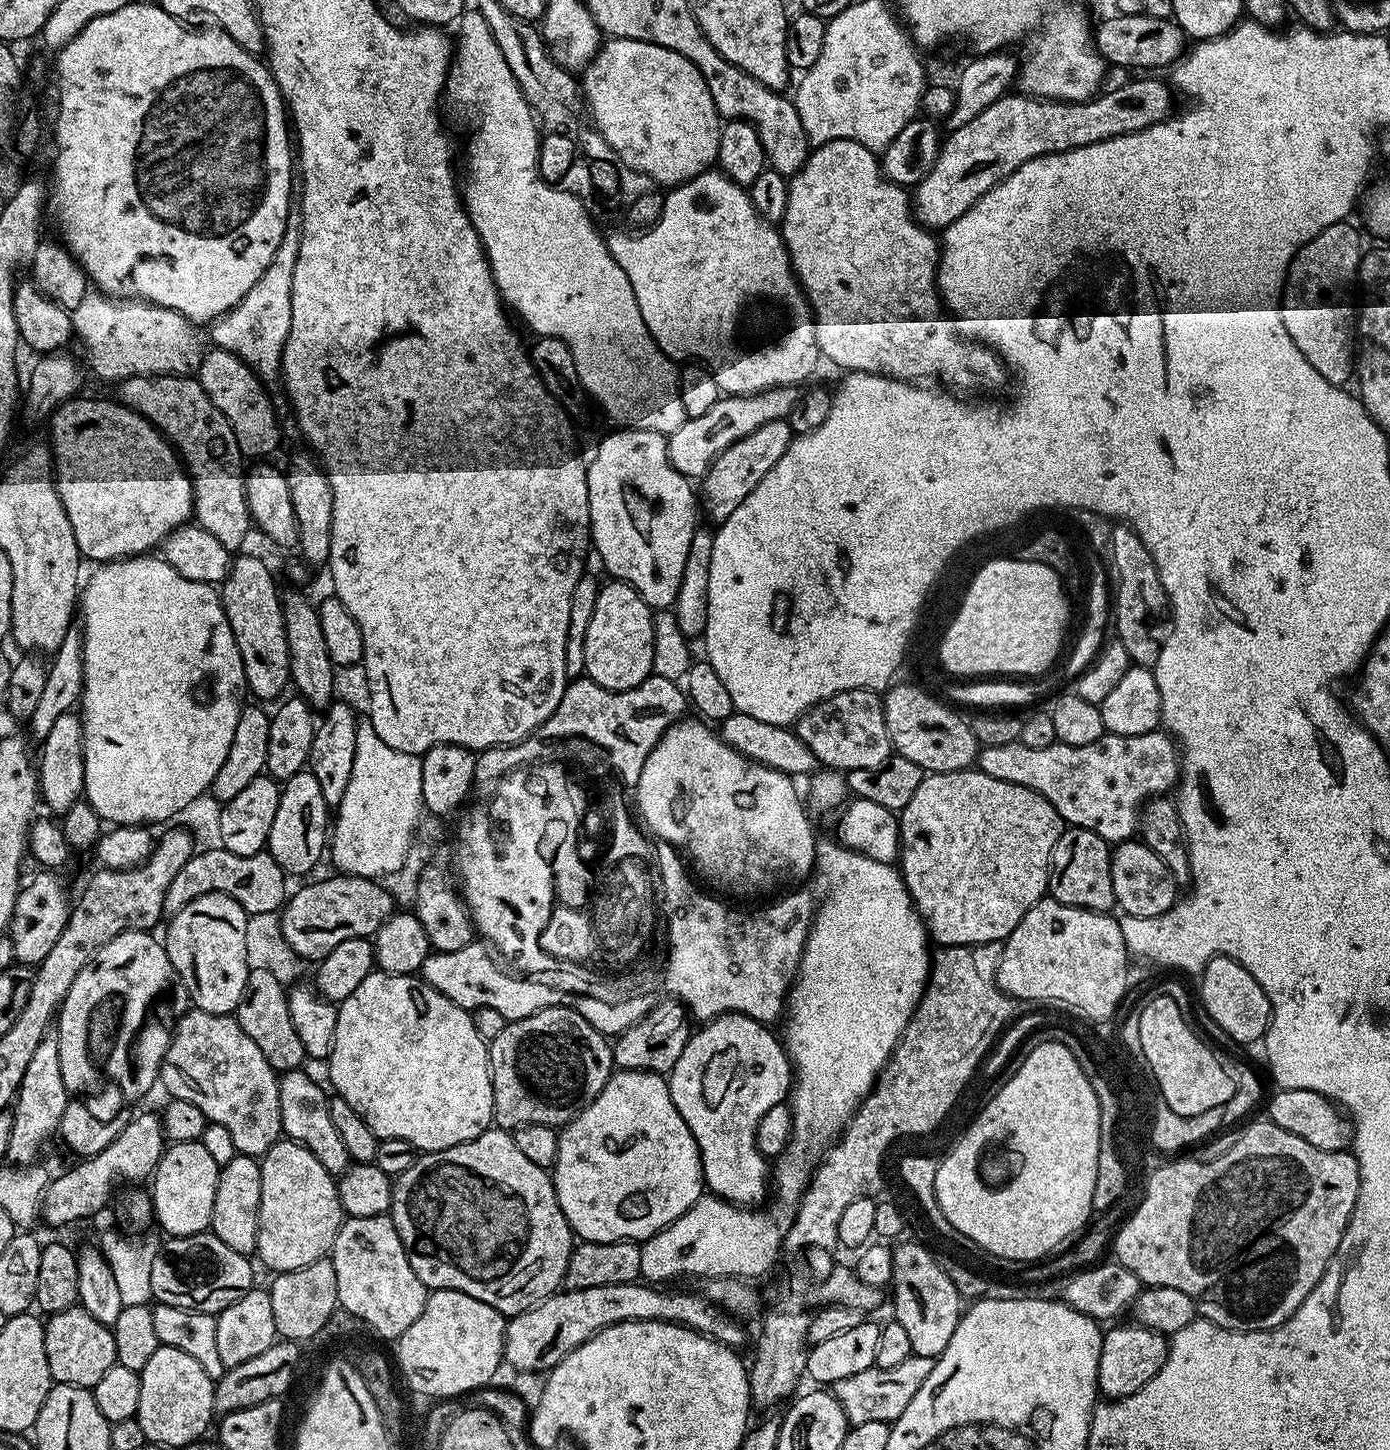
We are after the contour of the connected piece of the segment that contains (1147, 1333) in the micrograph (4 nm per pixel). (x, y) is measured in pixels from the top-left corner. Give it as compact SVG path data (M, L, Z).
M1129 1322L1129 1324L1117 1323L1115 1326L1117 1328L1107 1329L1104 1332L1104 1341L1102 1342L1102 1354L1098 1358L1098 1378L1096 1379L1096 1387L1098 1389L1099 1395L1101 1397L1107 1398L1108 1400L1121 1400L1126 1398L1130 1394L1134 1394L1138 1390L1142 1390L1142 1386L1146 1386L1146 1382L1150 1382L1150 1378L1154 1378L1154 1374L1158 1374L1158 1370L1162 1370L1162 1366L1168 1360L1168 1345L1170 1343L1169 1337L1163 1332L1155 1332L1152 1328L1146 1328L1143 1324L1138 1324L1135 1322Z

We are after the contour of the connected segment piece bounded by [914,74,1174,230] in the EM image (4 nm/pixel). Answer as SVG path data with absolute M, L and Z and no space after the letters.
M1144 74L1141 80L1128 80L1109 92L1101 91L1087 100L1073 102L1070 100L1049 100L1027 94L1005 94L999 100L986 106L978 118L966 122L966 126L953 128L941 143L940 153L926 178L914 188L914 215L929 230L943 230L951 226L974 202L991 190L995 184L1005 180L1014 170L1018 170L1026 162L1039 156L1049 156L1055 152L1069 152L1082 146L1097 144L1103 140L1113 140L1126 134L1134 134L1138 130L1146 130L1158 122L1173 115L1172 92L1167 83L1155 80L1155 75Z

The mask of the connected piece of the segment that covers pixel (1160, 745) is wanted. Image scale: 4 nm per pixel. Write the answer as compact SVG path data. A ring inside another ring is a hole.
M1157 730L1133 736L1105 734L1086 746L1057 742L1046 746L1046 750L1034 750L1019 742L981 747L978 768L990 778L1026 786L1045 796L1065 825L1094 830L1115 846L1137 835L1138 813L1143 805L1177 787L1181 756L1167 731Z

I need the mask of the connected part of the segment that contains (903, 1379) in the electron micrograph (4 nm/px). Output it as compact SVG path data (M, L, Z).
M911 1356L906 1358L899 1366L890 1370L882 1370L875 1367L870 1370L862 1370L862 1374L854 1374L851 1378L842 1378L842 1382L831 1385L830 1391L836 1401L844 1408L844 1413L849 1425L862 1422L882 1422L891 1425L910 1406L910 1398L918 1394L922 1382L934 1370L935 1359L930 1356Z

